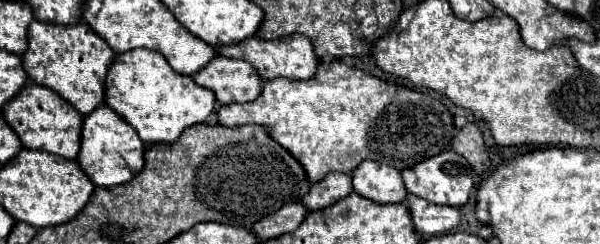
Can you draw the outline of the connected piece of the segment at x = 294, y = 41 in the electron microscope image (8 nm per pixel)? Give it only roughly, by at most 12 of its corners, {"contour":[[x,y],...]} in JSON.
{"contour":[[304,35],[220,45],[262,79],[310,79],[318,59]]}

